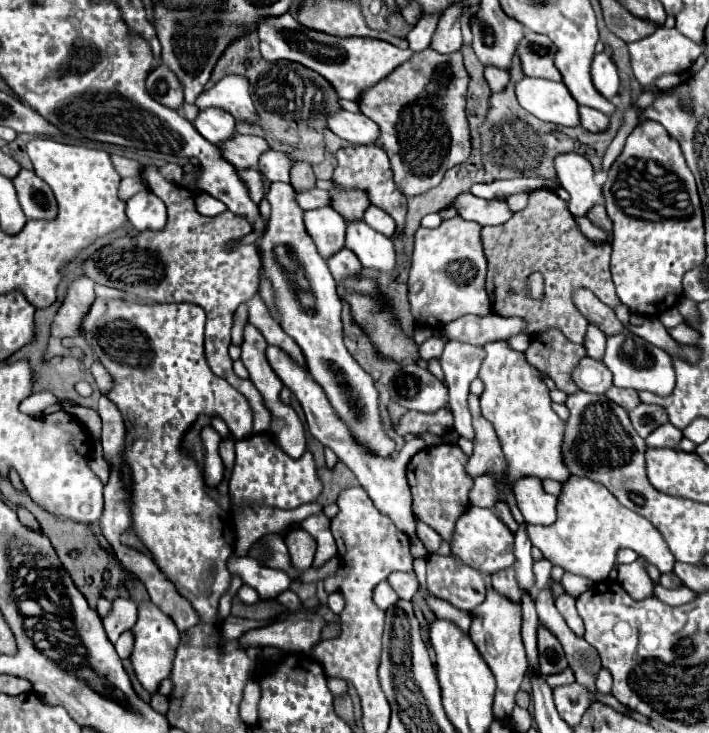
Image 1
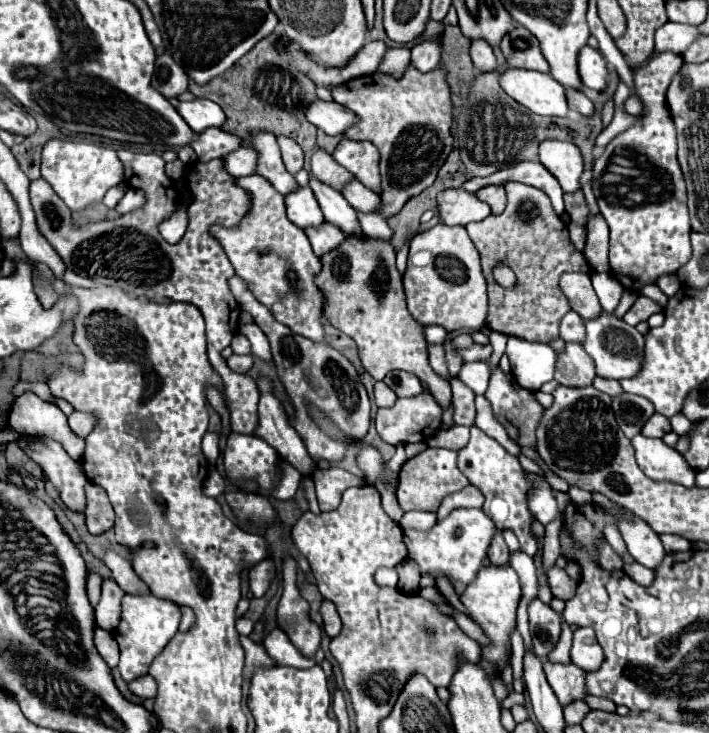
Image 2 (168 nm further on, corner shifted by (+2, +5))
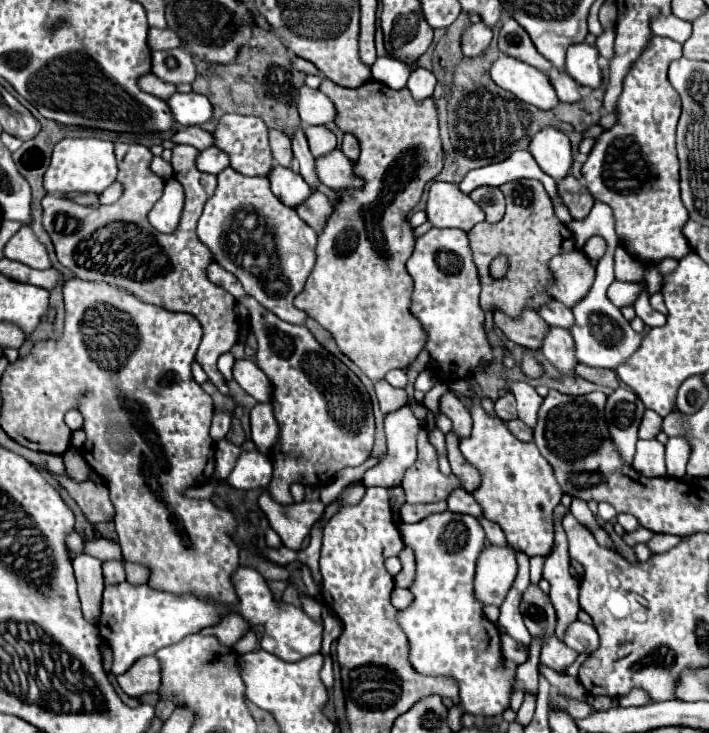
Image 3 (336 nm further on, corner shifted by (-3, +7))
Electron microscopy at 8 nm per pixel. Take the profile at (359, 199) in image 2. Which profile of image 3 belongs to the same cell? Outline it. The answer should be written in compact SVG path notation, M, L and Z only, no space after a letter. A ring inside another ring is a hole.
M340 148L316 160L316 170L324 186L332 190L358 190L364 180L354 172L354 164L342 154Z

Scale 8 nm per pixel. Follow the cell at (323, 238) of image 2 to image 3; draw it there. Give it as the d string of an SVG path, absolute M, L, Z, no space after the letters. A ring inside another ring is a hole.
M312 192L312 196L302 206L298 206L296 212L318 234L326 226L330 212L334 212L334 204L322 192Z

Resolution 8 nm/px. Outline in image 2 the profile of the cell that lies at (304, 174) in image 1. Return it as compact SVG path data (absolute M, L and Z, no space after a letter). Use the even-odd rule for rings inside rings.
M279 136L277 138L277 144L281 148L281 158L283 158L283 164L285 168L295 174L303 168L303 150L297 146L297 142L293 142L291 138L285 138L285 136Z

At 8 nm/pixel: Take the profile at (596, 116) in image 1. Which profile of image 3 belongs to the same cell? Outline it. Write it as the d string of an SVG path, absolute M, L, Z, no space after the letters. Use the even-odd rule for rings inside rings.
M552 68L550 72L548 72L548 76L550 76L550 82L554 82L554 88L556 88L556 92L558 92L558 98L562 100L562 102L566 102L566 104L574 104L574 102L578 102L582 96L580 96L580 92L578 92L578 84L568 76L568 74L562 74L562 72L558 72L556 68Z

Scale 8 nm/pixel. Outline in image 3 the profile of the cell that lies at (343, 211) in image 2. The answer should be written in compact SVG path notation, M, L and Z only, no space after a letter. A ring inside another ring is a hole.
M296 132L292 136L292 150L294 150L294 158L300 162L300 176L312 186L312 190L318 190L320 188L320 180L318 180L318 172L314 172L314 156L308 148L308 140L306 136L300 132Z

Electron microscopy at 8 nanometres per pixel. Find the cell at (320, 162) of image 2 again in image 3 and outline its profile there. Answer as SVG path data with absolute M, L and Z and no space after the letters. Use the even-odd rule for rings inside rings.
M308 126L306 138L314 158L326 156L326 152L332 152L336 148L336 136L326 126Z

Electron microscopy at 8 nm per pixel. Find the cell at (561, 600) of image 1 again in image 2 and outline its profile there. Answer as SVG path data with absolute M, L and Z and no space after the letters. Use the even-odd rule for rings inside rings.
M577 628L573 634L571 662L583 670L597 670L603 662L603 650L595 638L595 632L589 628Z

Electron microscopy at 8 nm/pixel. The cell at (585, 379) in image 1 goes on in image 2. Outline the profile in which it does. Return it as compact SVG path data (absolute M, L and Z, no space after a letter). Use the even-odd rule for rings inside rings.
M565 342L563 352L557 354L555 380L563 386L585 388L593 382L593 378L593 362L589 362L589 356L585 354L583 346L579 342Z

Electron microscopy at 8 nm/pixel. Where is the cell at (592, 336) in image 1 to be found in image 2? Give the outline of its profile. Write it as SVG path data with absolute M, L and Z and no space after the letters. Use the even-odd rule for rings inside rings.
M567 312L561 318L561 330L559 336L565 342L581 342L581 338L585 338L585 326L583 326L583 318L577 312Z

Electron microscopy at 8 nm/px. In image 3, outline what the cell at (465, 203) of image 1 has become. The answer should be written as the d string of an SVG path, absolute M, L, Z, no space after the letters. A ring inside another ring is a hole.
M434 182L428 192L426 214L436 228L470 230L484 220L484 212L456 184Z

